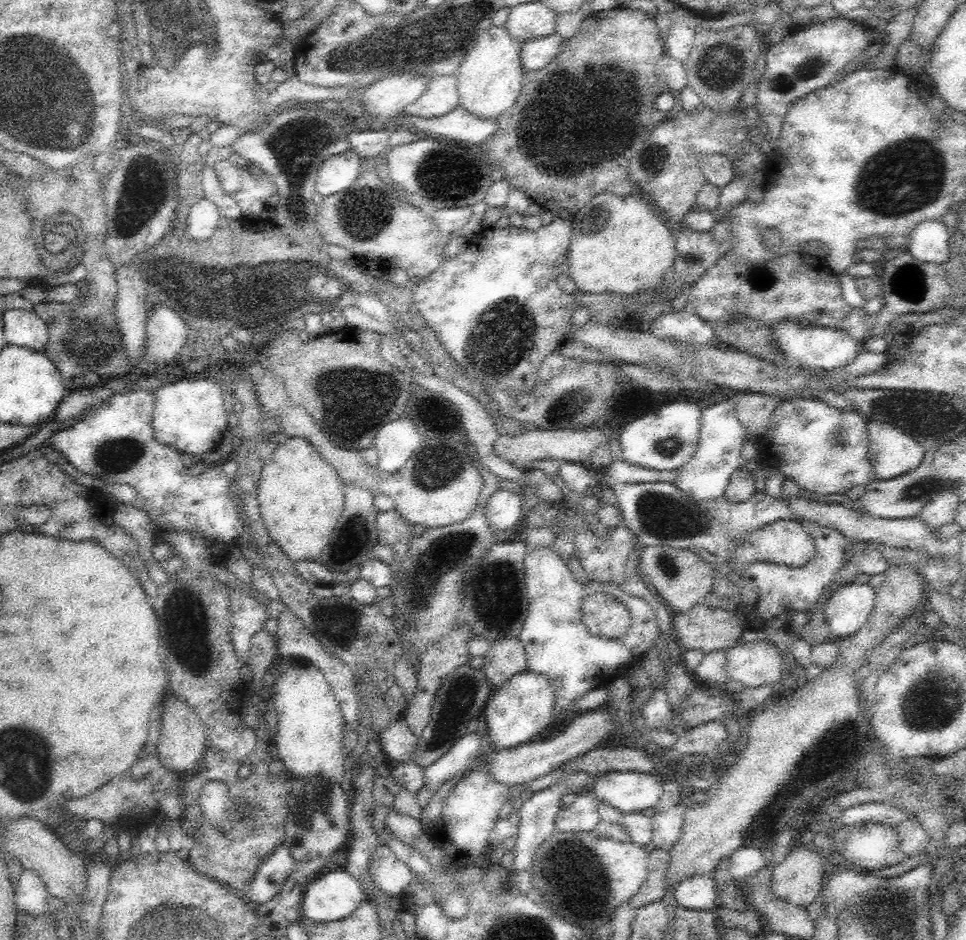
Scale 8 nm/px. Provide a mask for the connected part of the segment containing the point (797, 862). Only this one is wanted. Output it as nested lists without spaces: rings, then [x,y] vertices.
[[[798,846],[786,859],[773,865],[771,890],[776,897],[806,907],[818,900],[827,853]]]

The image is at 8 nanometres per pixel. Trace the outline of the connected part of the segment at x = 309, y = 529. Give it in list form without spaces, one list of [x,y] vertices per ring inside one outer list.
[[[288,437],[284,444],[279,444],[263,461],[262,476],[259,478],[257,490],[258,504],[260,504],[259,515],[266,528],[268,528],[267,531],[270,532],[271,540],[276,542],[279,548],[283,550],[283,553],[286,554],[288,558],[291,558],[291,560],[317,560],[322,550],[328,546],[328,540],[330,540],[333,528],[336,526],[338,517],[343,511],[343,504],[345,503],[344,482],[340,479],[340,475],[338,475],[336,469],[330,468],[330,464],[324,460],[324,457],[320,456],[320,454],[312,448],[312,444],[302,437]]]

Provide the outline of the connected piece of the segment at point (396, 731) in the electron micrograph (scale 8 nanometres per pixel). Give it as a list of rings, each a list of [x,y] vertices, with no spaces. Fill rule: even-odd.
[[[401,716],[394,718],[380,734],[375,734],[375,737],[381,743],[387,759],[398,760],[400,763],[411,760],[419,739]]]

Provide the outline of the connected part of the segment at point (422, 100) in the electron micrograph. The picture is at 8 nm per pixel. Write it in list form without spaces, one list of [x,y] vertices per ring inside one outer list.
[[[456,74],[433,76],[416,102],[403,110],[403,117],[434,118],[459,106]]]

